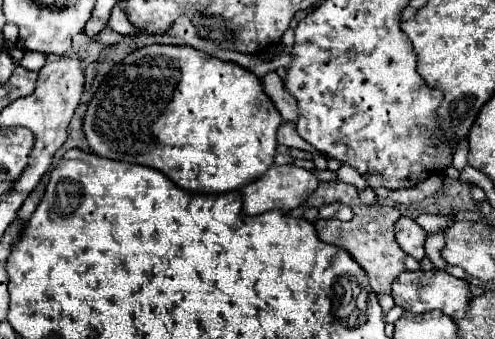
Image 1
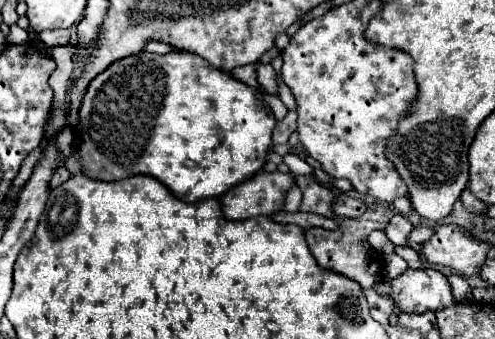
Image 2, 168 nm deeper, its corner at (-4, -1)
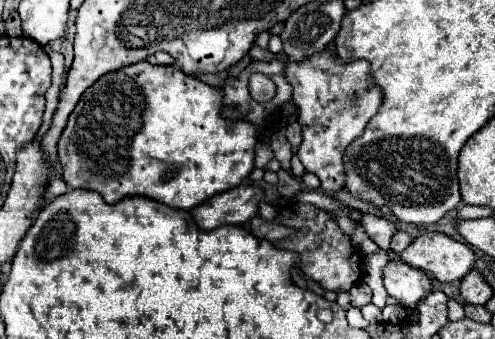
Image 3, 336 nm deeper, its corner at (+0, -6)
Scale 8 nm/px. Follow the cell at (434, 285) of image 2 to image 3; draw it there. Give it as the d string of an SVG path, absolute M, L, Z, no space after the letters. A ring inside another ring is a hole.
M389 260L383 268L383 286L389 296L403 302L407 308L415 308L421 296L427 296L433 286L425 272L403 264L401 260Z

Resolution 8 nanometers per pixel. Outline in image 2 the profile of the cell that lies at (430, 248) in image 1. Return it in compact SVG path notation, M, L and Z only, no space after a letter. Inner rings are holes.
M449 275L449 283L453 287L453 297L457 303L471 303L471 287L467 285L467 281L461 275Z

